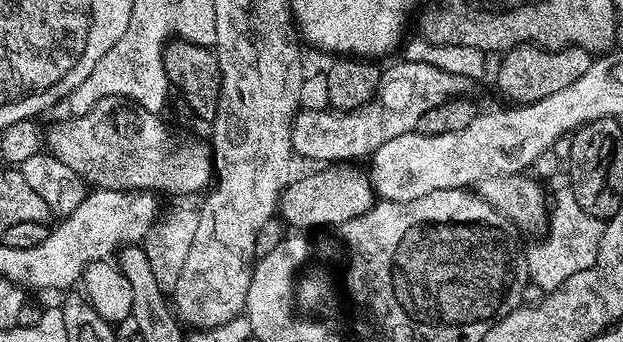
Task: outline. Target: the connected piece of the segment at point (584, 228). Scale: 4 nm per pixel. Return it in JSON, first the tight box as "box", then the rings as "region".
{"box":[527,186,604,294],"region":[[[564,186],[564,189],[557,192],[553,204],[551,201],[546,222],[546,238],[527,247],[529,281],[547,294],[566,282],[567,278],[589,269],[597,261],[604,225],[602,220],[587,214],[579,206],[571,187]]]}

